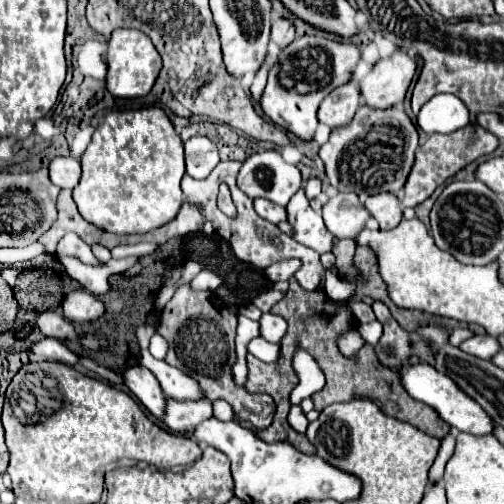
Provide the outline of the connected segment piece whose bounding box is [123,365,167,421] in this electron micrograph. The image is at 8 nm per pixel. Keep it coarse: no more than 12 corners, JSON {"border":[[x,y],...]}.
{"border":[[143,365],[123,373],[129,391],[163,421],[167,397]]}

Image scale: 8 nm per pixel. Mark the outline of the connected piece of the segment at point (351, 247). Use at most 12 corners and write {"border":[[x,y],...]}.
{"border":[[337,239],[333,253],[337,255],[337,271],[343,277],[359,279],[351,267],[355,241]]}

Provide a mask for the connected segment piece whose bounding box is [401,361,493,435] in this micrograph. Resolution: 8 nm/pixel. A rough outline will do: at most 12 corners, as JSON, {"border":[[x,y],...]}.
{"border":[[419,361],[401,369],[413,399],[473,435],[493,431],[475,399]]}

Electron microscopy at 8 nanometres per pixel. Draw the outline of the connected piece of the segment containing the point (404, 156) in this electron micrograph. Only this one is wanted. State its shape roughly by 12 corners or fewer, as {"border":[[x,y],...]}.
{"border":[[361,105],[319,149],[329,183],[397,193],[417,129],[403,109]]}

